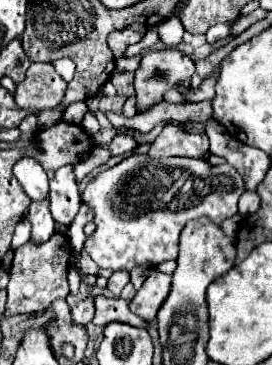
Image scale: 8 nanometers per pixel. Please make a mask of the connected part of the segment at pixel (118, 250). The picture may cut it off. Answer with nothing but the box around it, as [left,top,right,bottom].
[81,154,243,272]

